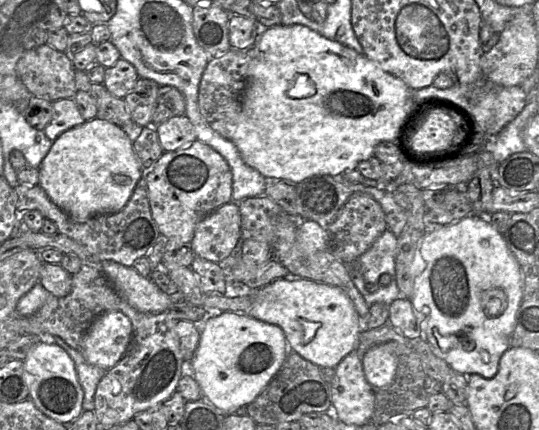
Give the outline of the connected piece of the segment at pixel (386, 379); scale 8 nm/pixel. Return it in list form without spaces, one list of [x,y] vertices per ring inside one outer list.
[[[385,345],[372,346],[362,356],[365,378],[374,390],[392,383],[398,364],[397,358],[390,346]]]

